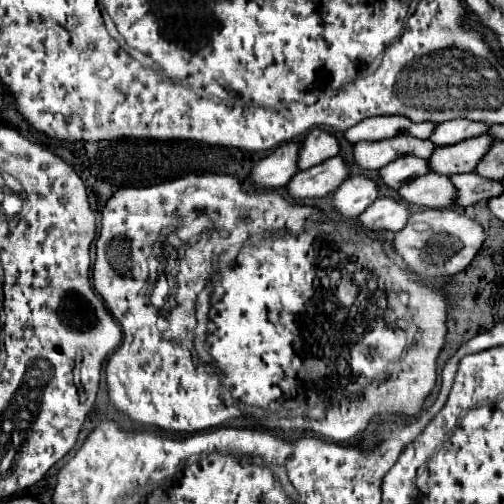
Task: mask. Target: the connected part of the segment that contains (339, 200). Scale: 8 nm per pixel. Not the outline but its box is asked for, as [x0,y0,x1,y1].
[332,175,380,219]

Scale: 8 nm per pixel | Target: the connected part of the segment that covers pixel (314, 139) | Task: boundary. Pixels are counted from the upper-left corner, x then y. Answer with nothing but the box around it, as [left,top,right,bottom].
[298,129,340,171]

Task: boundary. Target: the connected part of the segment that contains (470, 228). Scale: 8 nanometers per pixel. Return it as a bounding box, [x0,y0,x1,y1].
[392,209,484,279]

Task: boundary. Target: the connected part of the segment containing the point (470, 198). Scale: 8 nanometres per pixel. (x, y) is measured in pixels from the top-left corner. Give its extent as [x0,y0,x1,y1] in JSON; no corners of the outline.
[450,173,502,207]

